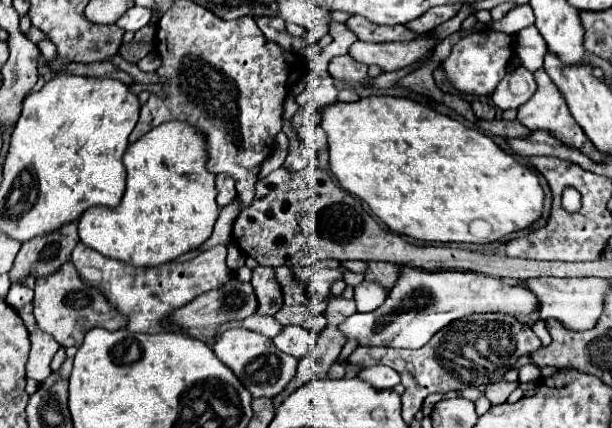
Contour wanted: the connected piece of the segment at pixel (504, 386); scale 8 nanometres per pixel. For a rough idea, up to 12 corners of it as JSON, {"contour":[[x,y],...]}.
{"contour":[[519,381],[493,382],[486,387],[492,405],[504,403]]}

